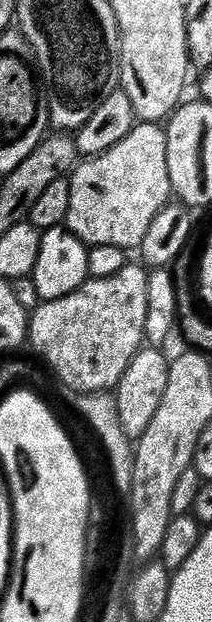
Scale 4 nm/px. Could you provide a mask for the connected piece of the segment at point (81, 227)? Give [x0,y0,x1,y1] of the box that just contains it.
[64,121,173,250]

